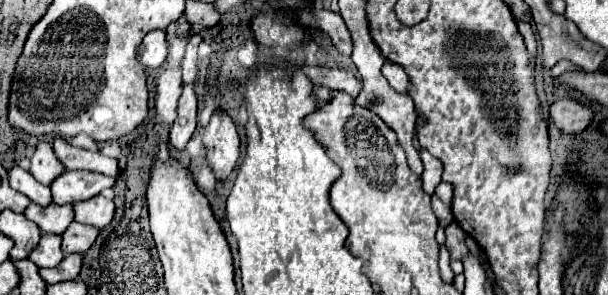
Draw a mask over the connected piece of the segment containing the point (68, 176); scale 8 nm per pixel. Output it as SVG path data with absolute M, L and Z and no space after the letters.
M66 170L50 184L52 200L56 204L74 204L80 200L90 200L104 188L112 188L114 180L116 178L112 176L102 176L86 170Z

